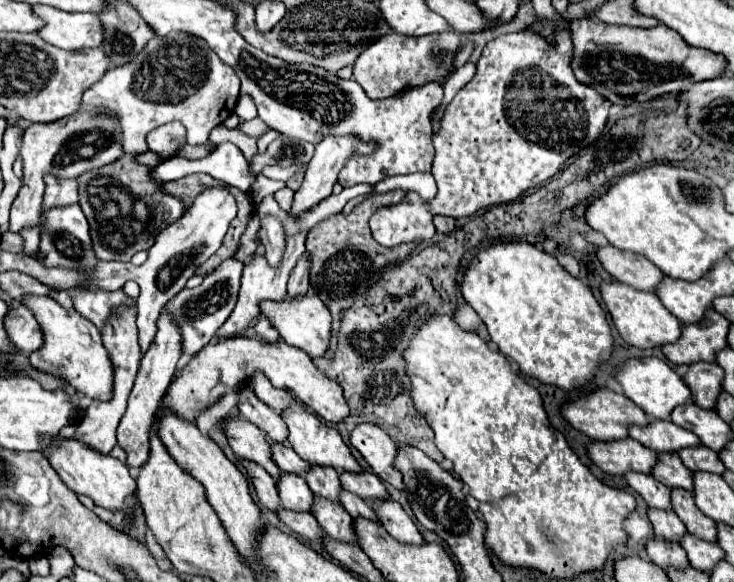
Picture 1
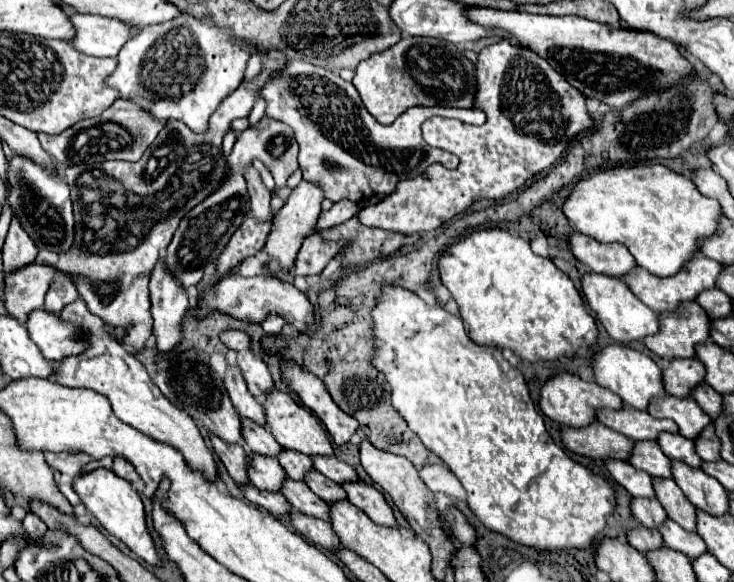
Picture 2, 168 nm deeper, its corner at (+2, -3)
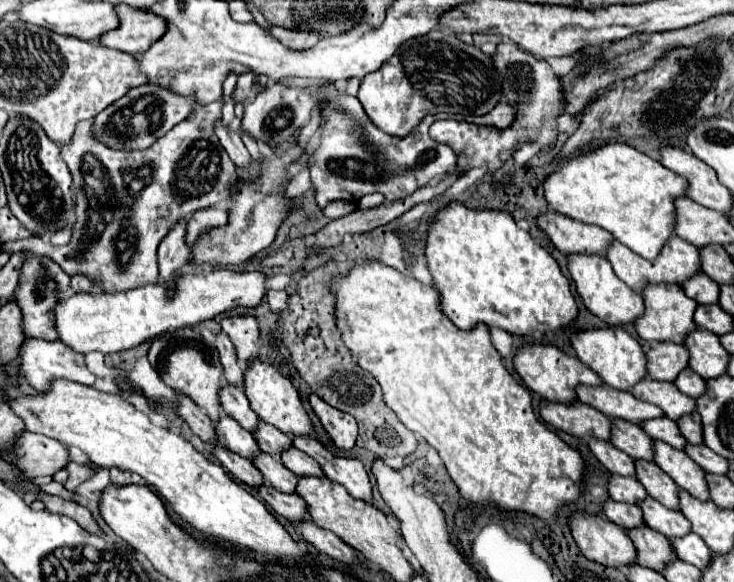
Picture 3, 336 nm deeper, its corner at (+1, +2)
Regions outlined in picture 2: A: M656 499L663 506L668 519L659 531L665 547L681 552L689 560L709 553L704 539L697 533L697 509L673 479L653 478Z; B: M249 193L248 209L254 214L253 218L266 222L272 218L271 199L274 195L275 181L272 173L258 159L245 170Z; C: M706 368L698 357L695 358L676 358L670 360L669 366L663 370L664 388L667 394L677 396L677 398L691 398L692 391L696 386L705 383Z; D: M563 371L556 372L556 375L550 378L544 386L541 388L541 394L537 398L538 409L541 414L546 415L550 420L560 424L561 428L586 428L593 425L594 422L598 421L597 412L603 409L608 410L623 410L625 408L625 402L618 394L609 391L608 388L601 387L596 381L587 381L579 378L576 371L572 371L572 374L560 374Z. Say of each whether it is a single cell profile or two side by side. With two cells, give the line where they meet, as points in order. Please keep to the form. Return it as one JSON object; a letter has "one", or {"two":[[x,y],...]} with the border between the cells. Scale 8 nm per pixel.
{"A":{"two":[[669,520],[675,521],[688,531],[696,532]]},"B":{"two":[[253,164],[260,180],[273,192]]},"C":"one","D":"one"}

